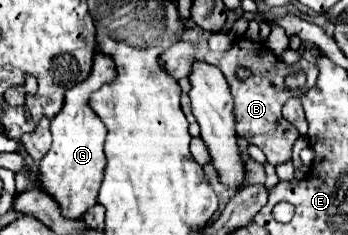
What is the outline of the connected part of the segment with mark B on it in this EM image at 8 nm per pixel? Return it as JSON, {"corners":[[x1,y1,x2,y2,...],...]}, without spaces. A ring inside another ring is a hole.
{"corners":[[239,38,233,42,233,46,225,52,209,52,205,56,205,62,217,66,230,86,231,94,235,98,235,130,241,138,245,138,249,144,255,144,263,150,263,154,267,156,267,162,277,166,283,164,291,158,291,148,293,142,297,140,299,132,295,126,291,126,283,116,281,116,281,108,283,104,291,98,297,96,299,92,293,92,285,86,285,76,297,70,303,70,307,74,307,86,313,86,317,80,317,64,307,62,305,58,301,58,295,64,285,64,281,62,277,56,271,54,271,50,261,44,261,42,253,42,247,38],[237,66,245,66,251,70,251,76,247,80,237,80,235,70]]}

